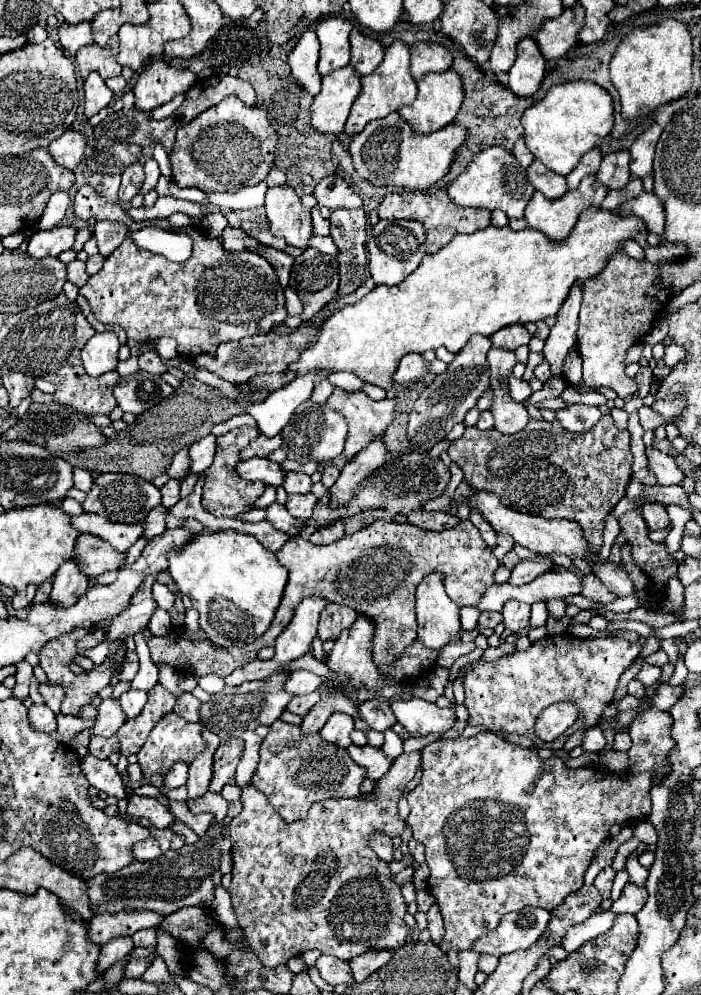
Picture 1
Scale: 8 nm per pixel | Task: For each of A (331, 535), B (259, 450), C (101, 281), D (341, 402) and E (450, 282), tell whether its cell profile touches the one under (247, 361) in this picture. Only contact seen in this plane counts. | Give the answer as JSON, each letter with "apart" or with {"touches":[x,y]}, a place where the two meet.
{"A":"apart","B":"apart","C":{"touches":[229,341]},"D":"apart","E":{"touches":[305,347]}}

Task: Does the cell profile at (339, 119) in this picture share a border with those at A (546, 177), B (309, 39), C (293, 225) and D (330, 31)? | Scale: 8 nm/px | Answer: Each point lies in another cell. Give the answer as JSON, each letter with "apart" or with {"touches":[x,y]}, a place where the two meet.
{"A":"apart","B":{"touches":[320,86]},"C":"apart","D":{"touches":[335,69]}}

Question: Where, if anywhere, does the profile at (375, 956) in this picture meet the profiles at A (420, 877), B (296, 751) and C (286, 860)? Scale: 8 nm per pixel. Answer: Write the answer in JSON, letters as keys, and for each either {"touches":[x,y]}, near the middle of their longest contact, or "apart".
{"A":"apart","B":"apart","C":{"touches":[370,950]}}

